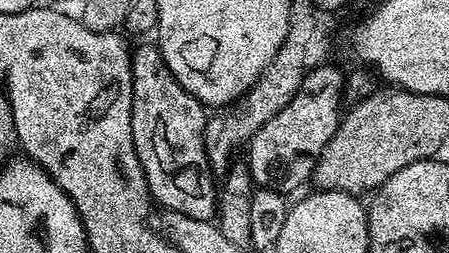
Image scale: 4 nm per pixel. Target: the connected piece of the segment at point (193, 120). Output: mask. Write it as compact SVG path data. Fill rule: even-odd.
M151 43L151 45L135 45L131 54L131 70L133 71L133 111L131 112L131 122L133 123L133 147L137 151L137 159L143 168L143 174L147 180L147 186L151 192L154 204L156 206L164 205L164 210L180 213L186 217L193 219L201 219L202 221L212 220L216 216L216 202L217 202L217 181L213 176L211 165L207 161L205 139L203 132L205 131L206 121L208 119L208 110L197 100L192 93L185 91L185 87L181 87L181 83L177 83L177 79L173 75L173 71L169 71L169 67L163 58L163 52L159 50L158 44Z

